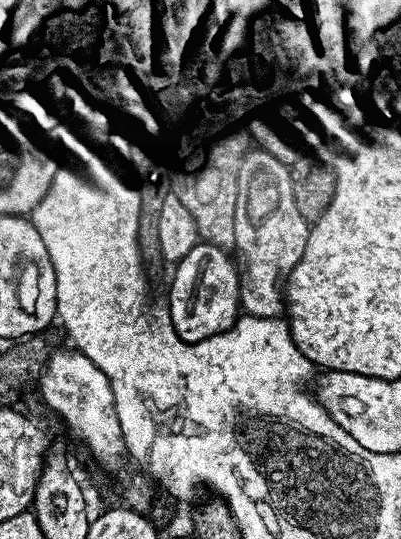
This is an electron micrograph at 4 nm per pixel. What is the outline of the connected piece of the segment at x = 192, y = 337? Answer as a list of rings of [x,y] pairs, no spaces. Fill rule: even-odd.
[[[197,243],[184,259],[173,265],[174,277],[170,280],[170,324],[176,330],[176,334],[184,342],[195,344],[214,336],[217,332],[224,332],[234,325],[240,315],[238,303],[238,273],[235,261],[231,253],[225,248],[217,248],[211,244]]]

